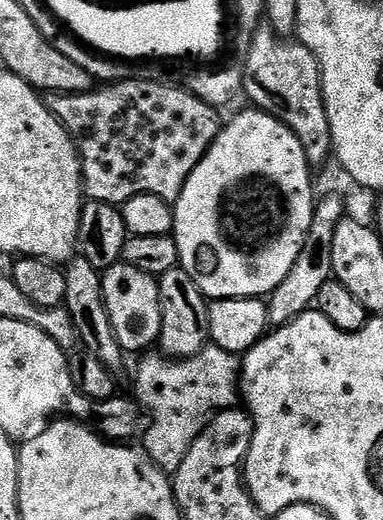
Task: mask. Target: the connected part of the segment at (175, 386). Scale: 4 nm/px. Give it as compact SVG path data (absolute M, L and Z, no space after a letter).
M212 343L187 359L171 360L159 353L146 354L142 359L133 393L139 414L140 446L161 471L172 475L190 449L191 423L234 406L239 391L240 362L238 356Z

